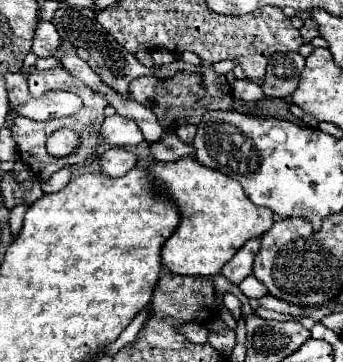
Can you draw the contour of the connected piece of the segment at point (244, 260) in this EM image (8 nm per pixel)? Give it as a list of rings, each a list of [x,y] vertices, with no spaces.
[[[261,237],[249,239],[237,253],[235,257],[223,267],[223,275],[233,281],[235,285],[239,285],[247,275],[251,275],[251,265],[253,265],[253,257],[255,253],[261,249]]]

